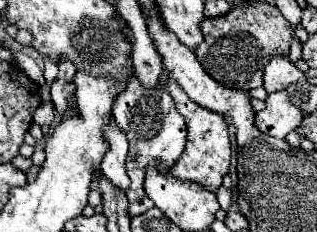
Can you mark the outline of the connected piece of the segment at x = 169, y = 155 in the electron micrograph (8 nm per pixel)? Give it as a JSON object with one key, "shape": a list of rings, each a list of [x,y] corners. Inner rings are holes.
{"shape":[[[133,77],[129,81],[129,91],[121,93],[113,105],[113,119],[121,131],[125,131],[129,141],[129,155],[127,155],[127,175],[131,177],[131,187],[127,191],[129,199],[129,215],[141,215],[153,207],[153,201],[143,191],[145,167],[151,161],[159,163],[161,171],[167,171],[177,163],[185,149],[185,119],[177,113],[173,105],[173,97],[165,93],[165,89],[141,89],[141,83]]]}

